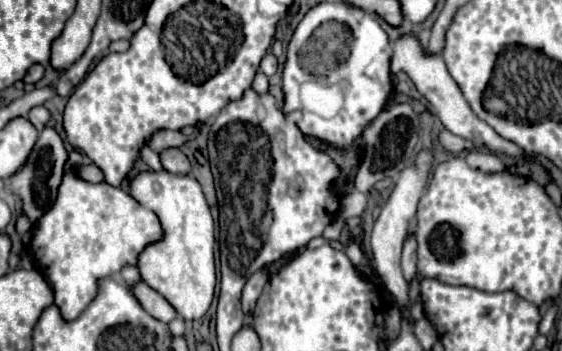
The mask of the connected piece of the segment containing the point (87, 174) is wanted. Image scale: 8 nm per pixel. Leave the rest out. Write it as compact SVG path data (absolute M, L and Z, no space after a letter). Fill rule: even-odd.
M83 164L75 170L75 174L85 182L103 182L103 172L95 164Z

